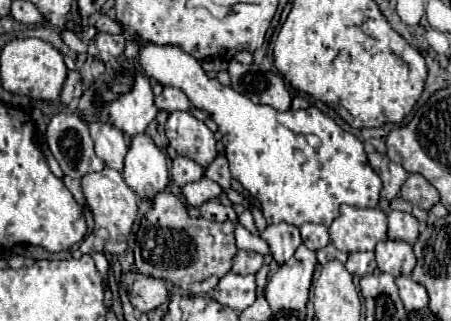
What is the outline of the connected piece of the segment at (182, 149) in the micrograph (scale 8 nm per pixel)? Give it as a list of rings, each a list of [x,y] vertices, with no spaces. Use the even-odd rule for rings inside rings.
[[[171,112],[165,124],[165,134],[179,156],[187,156],[203,168],[217,156],[213,132],[189,112]]]

